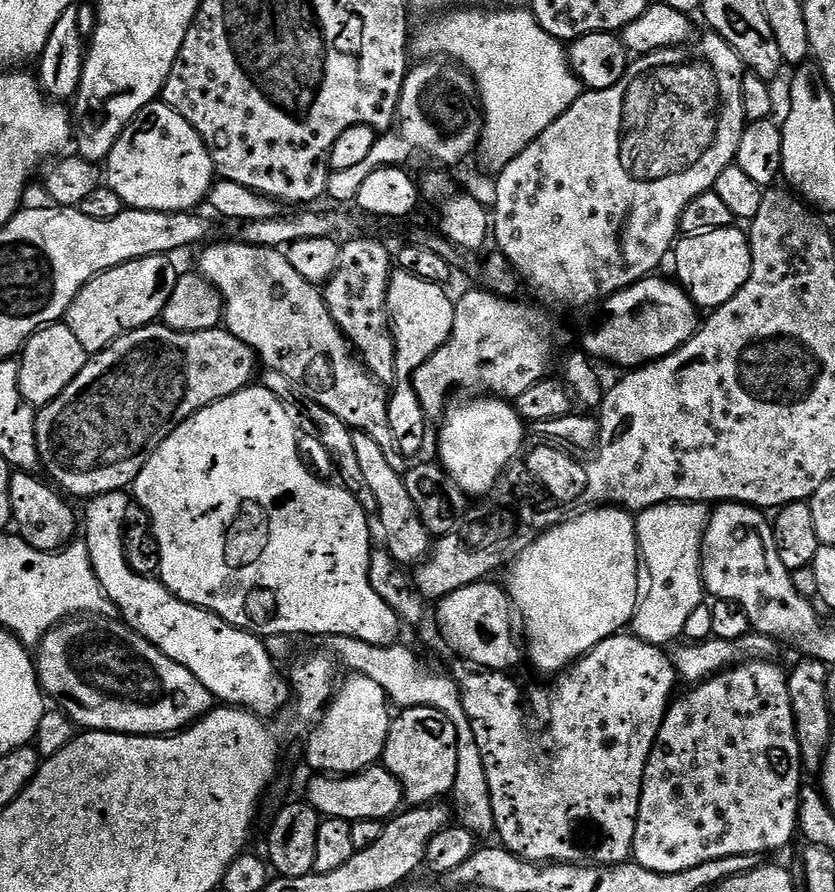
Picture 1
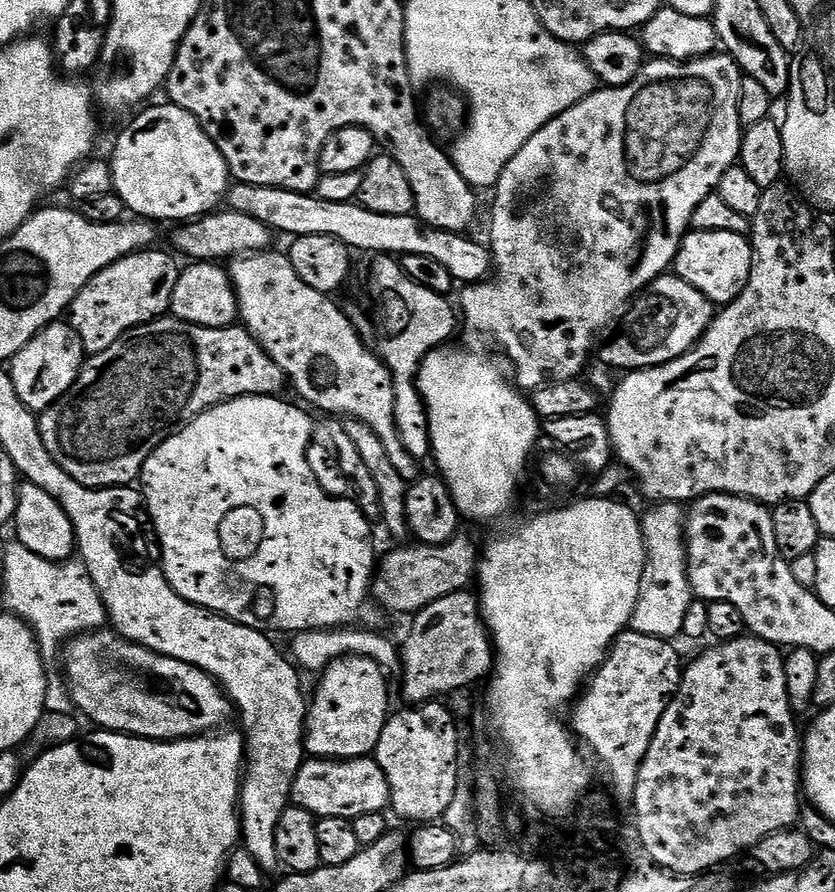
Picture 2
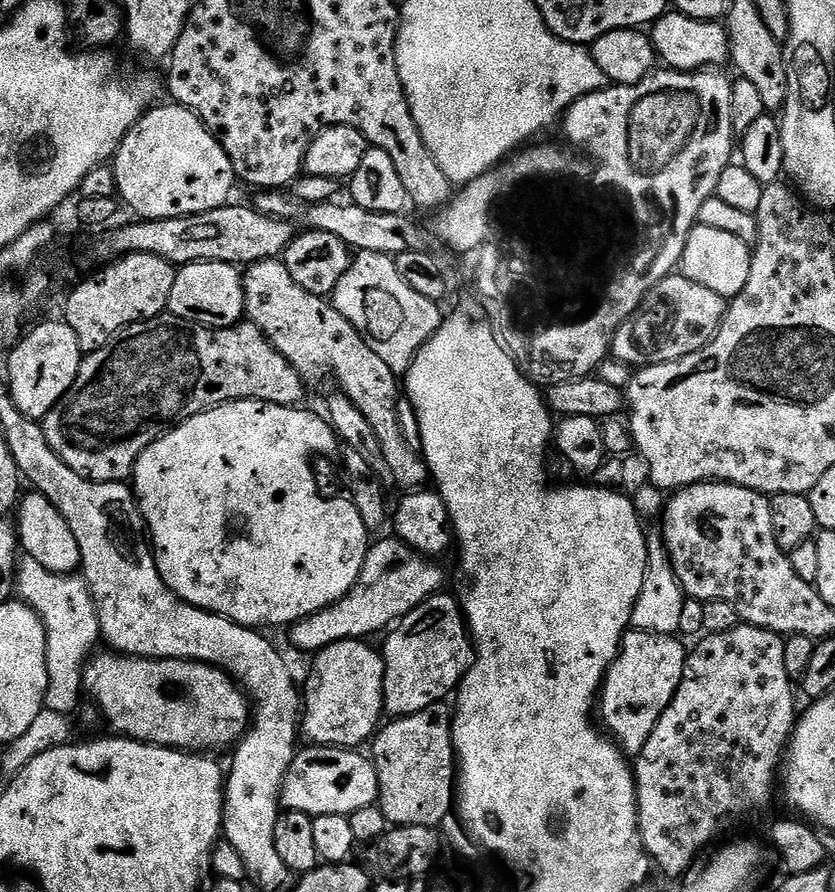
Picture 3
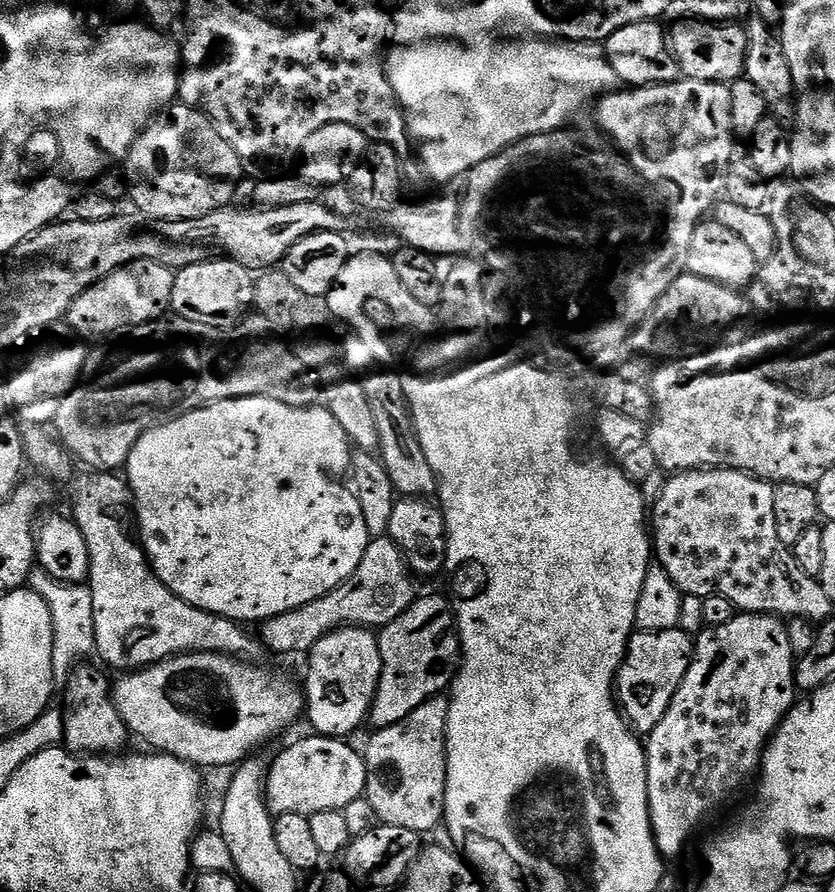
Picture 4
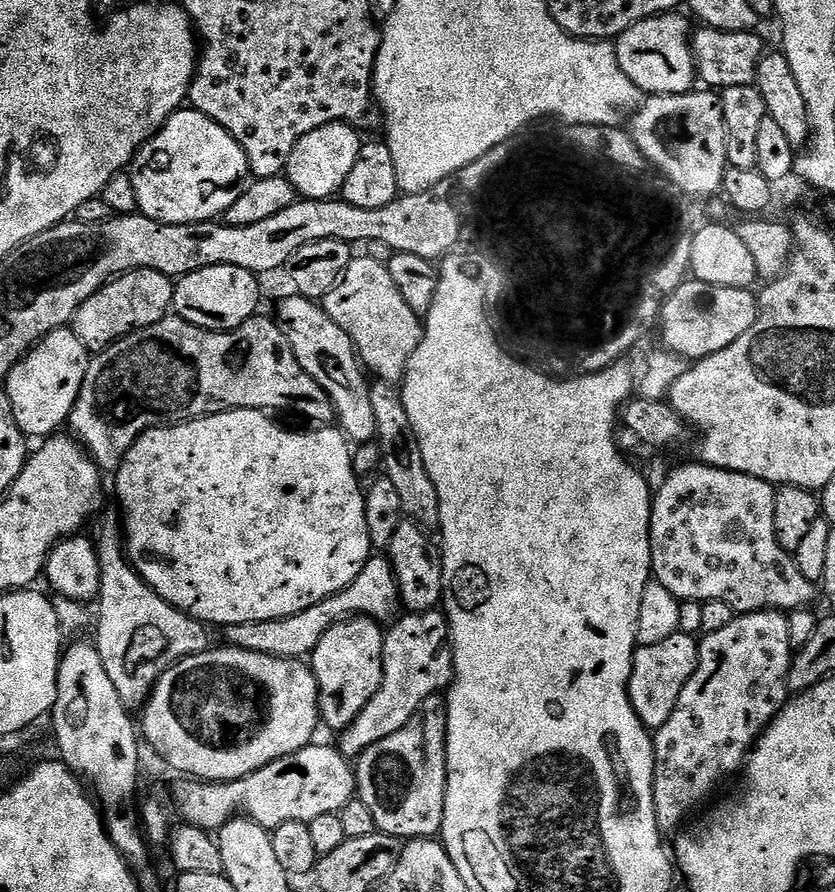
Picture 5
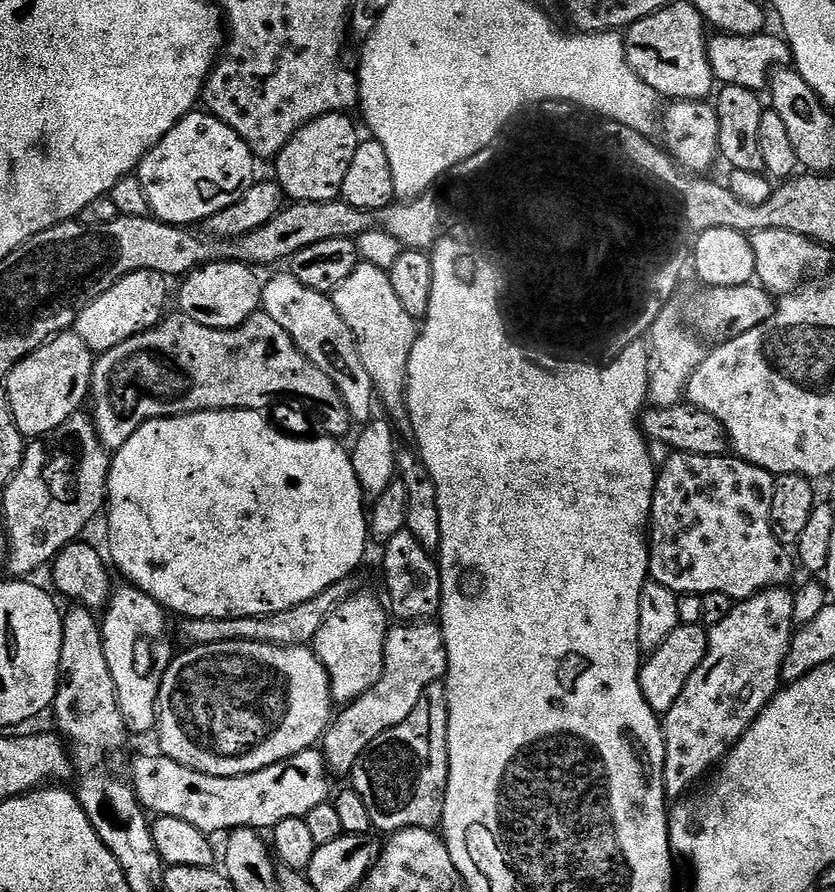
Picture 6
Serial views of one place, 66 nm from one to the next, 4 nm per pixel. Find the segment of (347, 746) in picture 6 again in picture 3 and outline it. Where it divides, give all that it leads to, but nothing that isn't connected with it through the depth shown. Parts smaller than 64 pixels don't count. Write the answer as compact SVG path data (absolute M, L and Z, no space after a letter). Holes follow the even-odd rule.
M437 594L423 601L416 609L410 610L408 614L402 617L395 627L384 636L389 635L384 640L384 648L382 647L382 655L384 657L384 711L389 717L399 718L402 716L413 716L422 710L426 710L431 704L447 701L447 696L450 695L449 697L451 697L453 693L459 689L461 680L464 679L464 675L470 670L474 659L474 645L468 630L468 621L464 619L464 610L460 607L457 597L455 595L444 595L445 594Z

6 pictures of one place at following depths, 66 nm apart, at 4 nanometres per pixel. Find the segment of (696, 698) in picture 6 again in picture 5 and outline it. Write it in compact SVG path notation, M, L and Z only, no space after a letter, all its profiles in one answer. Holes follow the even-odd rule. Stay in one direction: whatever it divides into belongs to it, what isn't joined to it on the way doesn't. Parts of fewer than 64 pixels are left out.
M769 610L767 612L745 612L737 615L730 622L730 626L725 629L718 630L716 633L705 635L699 641L700 645L700 661L694 670L694 674L690 678L690 682L686 682L686 686L682 690L682 694L678 698L678 702L674 706L674 714L670 714L670 718L661 727L655 729L652 745L654 746L654 754L656 755L656 765L654 766L654 814L658 818L658 826L661 833L676 834L681 831L689 823L688 815L699 806L703 800L708 800L720 787L723 786L724 780L728 780L736 771L745 767L746 761L756 746L757 740L763 736L769 724L780 715L785 704L790 699L788 690L788 675L792 669L794 659L794 645L790 642L790 626L788 625L788 616L780 610Z

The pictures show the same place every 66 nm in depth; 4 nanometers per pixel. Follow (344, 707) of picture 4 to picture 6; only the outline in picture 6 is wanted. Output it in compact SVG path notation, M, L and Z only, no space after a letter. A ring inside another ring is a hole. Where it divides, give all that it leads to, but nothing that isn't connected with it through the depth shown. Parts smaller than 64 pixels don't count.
M356 592L353 596L345 595L322 622L314 639L314 651L328 672L328 681L332 684L332 698L337 705L353 704L376 685L378 678L382 678L384 647L390 631L388 620L390 621L390 616L381 597L379 600L368 592Z

